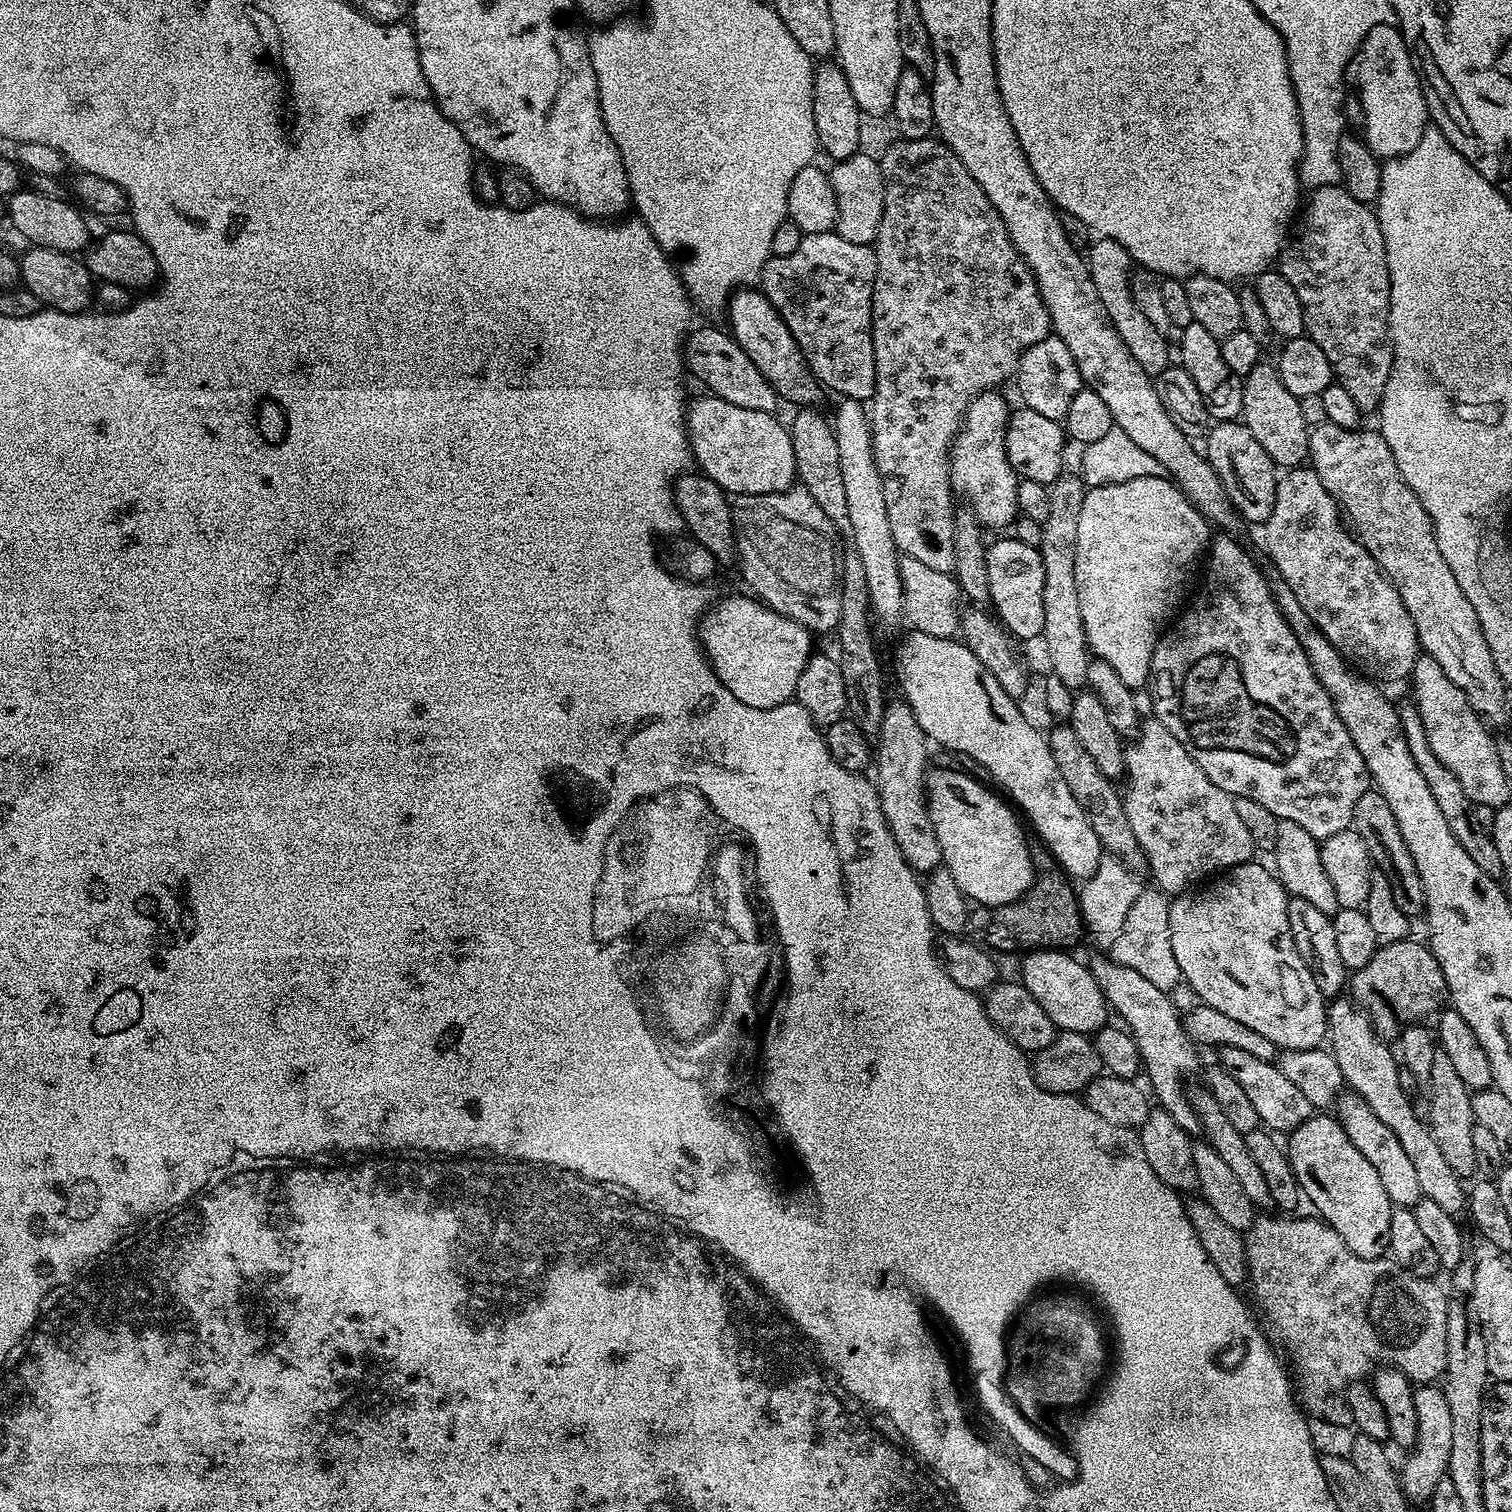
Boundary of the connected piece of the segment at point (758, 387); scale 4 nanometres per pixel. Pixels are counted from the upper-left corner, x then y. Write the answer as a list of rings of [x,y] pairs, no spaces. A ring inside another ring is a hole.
[[[723,327],[696,328],[689,331],[684,341],[684,363],[689,373],[693,372],[711,395],[722,398],[726,402],[734,402],[734,406],[746,406],[746,410],[762,410],[775,413],[778,397],[776,391],[762,378],[762,370],[750,362],[746,350],[738,346],[738,342]]]

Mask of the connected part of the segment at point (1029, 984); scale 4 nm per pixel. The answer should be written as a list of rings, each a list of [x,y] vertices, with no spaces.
[[[1054,948],[1029,951],[1023,957],[1022,983],[1026,990],[1030,990],[1030,994],[1034,994],[1038,1006],[1046,1010],[1050,1022],[1054,1022],[1060,1032],[1095,1034],[1109,1023],[1108,1000],[1096,979],[1092,977],[1091,967],[1085,961],[1083,964],[1082,961],[1075,960],[1072,954],[1071,951]]]

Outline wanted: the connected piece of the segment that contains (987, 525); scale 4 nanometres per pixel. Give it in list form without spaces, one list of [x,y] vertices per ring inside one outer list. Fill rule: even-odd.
[[[993,390],[978,394],[964,412],[958,434],[948,453],[948,473],[952,491],[971,508],[976,521],[985,529],[1004,528],[1017,519],[1018,486],[1020,480],[1006,458],[1006,430],[1010,407],[1004,401],[1003,391]]]

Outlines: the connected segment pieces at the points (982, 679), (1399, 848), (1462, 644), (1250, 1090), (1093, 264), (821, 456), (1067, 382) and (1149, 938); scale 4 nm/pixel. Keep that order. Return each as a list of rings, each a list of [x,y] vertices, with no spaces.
[[[915,630],[909,633],[896,652],[896,680],[904,691],[901,692],[902,698],[910,706],[914,718],[918,718],[918,726],[922,726],[925,737],[933,745],[936,743],[940,748],[962,750],[962,754],[970,754],[970,758],[982,762],[988,776],[996,779],[1012,795],[1011,803],[1028,815],[1029,822],[1041,836],[1037,837],[1069,877],[1080,882],[1087,880],[1098,868],[1102,845],[1098,834],[1094,834],[1094,826],[1090,826],[1088,815],[1082,806],[1078,806],[1078,802],[1074,802],[1074,794],[1070,794],[1066,778],[1058,774],[1058,766],[1054,762],[1054,754],[1050,754],[1045,733],[1036,732],[1035,726],[1024,717],[1021,705],[1012,700],[1002,686],[998,686],[998,678],[994,678],[994,674],[990,674],[990,670],[986,670],[986,666],[982,666],[982,662],[978,662],[978,658],[974,658],[974,654],[959,639],[943,640],[934,638],[934,634],[922,634]]]
[[[1370,790],[1358,798],[1358,806],[1354,806],[1352,827],[1358,834],[1362,834],[1362,842],[1366,842],[1366,850],[1370,850],[1373,865],[1379,872],[1386,874],[1386,879],[1390,882],[1390,894],[1394,894],[1398,910],[1410,918],[1421,915],[1424,912],[1422,878],[1418,878],[1418,866],[1414,866],[1414,858],[1410,858],[1410,850],[1398,830],[1398,821],[1380,792]]]
[[[1325,423],[1313,427],[1308,433],[1308,460],[1313,472],[1318,474],[1322,486],[1335,498],[1343,515],[1352,519],[1351,527],[1361,544],[1364,545],[1380,571],[1388,577],[1388,581],[1398,590],[1398,598],[1402,598],[1402,606],[1414,618],[1414,630],[1420,639],[1423,655],[1434,658],[1442,670],[1446,670],[1446,678],[1470,698],[1470,706],[1489,725],[1504,724],[1508,720],[1508,700],[1504,680],[1500,676],[1498,666],[1494,662],[1494,654],[1490,654],[1490,646],[1480,629],[1478,614],[1474,614],[1474,606],[1470,606],[1470,598],[1462,594],[1462,586],[1454,578],[1450,566],[1446,566],[1446,558],[1442,558],[1442,550],[1438,550],[1438,538],[1434,538],[1434,526],[1422,510],[1422,502],[1418,502],[1418,494],[1406,486],[1402,474],[1398,474],[1398,466],[1394,462],[1394,454],[1390,454],[1390,446],[1381,438],[1379,431],[1364,432],[1360,428],[1343,428]]]
[[[1221,1047],[1219,1053],[1219,1067],[1224,1068],[1226,1074],[1232,1075],[1242,1085],[1242,1090],[1250,1098],[1265,1129],[1276,1134],[1291,1134],[1295,1128],[1302,1126],[1302,1122],[1314,1115],[1312,1103],[1306,1094],[1302,1094],[1302,1090],[1298,1090],[1298,1086],[1294,1086],[1294,1082],[1290,1082],[1290,1078],[1286,1078],[1286,1074],[1282,1074],[1282,1070],[1273,1061],[1254,1058],[1254,1054],[1246,1054],[1246,1050],[1237,1048]]]
[[[1100,238],[1087,249],[1086,263],[1090,278],[1094,282],[1094,290],[1098,290],[1098,298],[1102,298],[1102,306],[1106,306],[1106,314],[1112,319],[1114,330],[1118,330],[1118,338],[1126,342],[1126,350],[1134,354],[1134,362],[1138,362],[1138,366],[1142,366],[1142,370],[1146,370],[1148,376],[1155,378],[1162,370],[1170,367],[1168,344],[1164,341],[1167,340],[1165,333],[1159,332],[1154,322],[1145,318],[1132,297],[1132,257],[1118,242]]]
[[[800,406],[795,409],[792,424],[787,425],[790,442],[794,446],[796,459],[796,480],[799,487],[804,488],[814,502],[818,502],[822,514],[830,518],[836,527],[836,535],[848,538],[852,535],[850,514],[846,510],[846,489],[842,483],[842,458],[838,458],[838,442],[835,427],[817,409],[812,406]]]
[[[1054,334],[1042,338],[1042,342],[1034,342],[1022,354],[1020,364],[1016,368],[1014,385],[1020,391],[1023,407],[1038,410],[1051,420],[1063,421],[1066,410],[1070,410],[1070,402],[1074,394],[1082,387],[1080,371],[1074,362],[1074,354],[1066,350],[1066,342]]]
[[[1142,890],[1126,914],[1121,933],[1110,949],[1110,955],[1122,966],[1138,970],[1158,990],[1171,993],[1172,987],[1181,983],[1182,977],[1178,958],[1174,958],[1174,946],[1170,946],[1170,914],[1168,913],[1169,897],[1159,890]]]

